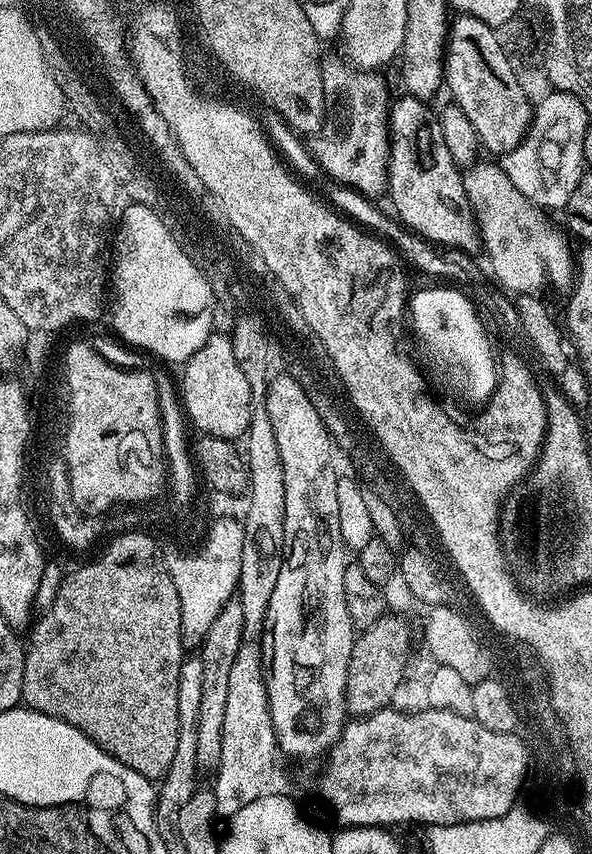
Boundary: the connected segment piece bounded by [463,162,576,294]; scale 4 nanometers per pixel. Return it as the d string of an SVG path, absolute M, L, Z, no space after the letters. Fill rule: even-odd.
M476 162L467 169L463 179L467 203L478 208L476 220L483 251L488 251L493 274L500 276L501 282L509 289L504 288L512 294L536 294L549 280L556 288L571 289L576 264L574 248L572 252L568 245L569 237L563 231L560 233L547 220L548 216L511 184L503 167L499 163Z

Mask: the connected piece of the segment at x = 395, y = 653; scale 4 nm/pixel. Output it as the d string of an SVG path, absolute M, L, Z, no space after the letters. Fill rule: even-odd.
M379 616L374 626L363 629L352 641L346 698L353 717L369 716L380 708L391 705L391 696L402 680L403 667L413 651L412 632L400 616Z

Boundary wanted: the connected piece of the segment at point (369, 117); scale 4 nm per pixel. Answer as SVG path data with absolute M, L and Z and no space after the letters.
M360 70L356 74L356 84L350 85L340 96L341 102L344 103L344 113L332 124L332 132L336 135L336 140L318 141L316 148L314 146L314 155L325 177L333 176L332 180L341 185L356 189L369 198L379 198L378 196L385 195L388 188L389 156L392 148L389 129L388 84L380 77L380 74L373 74L368 70Z

